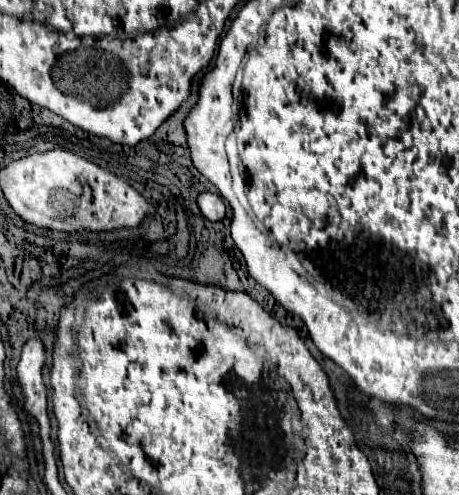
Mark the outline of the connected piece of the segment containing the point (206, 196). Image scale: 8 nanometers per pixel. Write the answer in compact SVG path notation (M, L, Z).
M200 192L196 202L198 202L200 212L202 212L208 220L212 220L212 222L222 220L222 218L226 216L226 206L224 206L224 202L222 202L222 198L220 198L218 194L212 194L212 192Z

